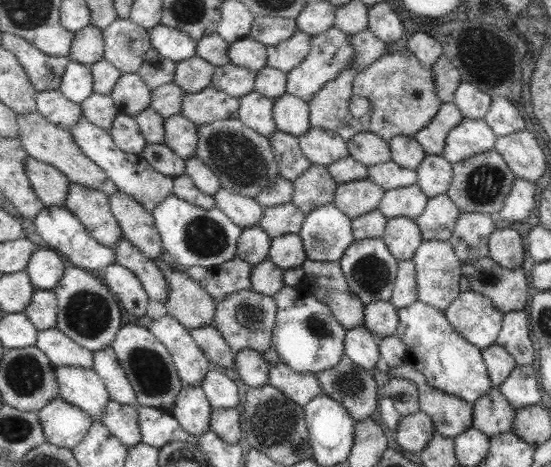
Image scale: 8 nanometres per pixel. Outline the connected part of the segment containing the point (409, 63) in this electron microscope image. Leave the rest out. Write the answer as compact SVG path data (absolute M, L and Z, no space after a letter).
M409 50L384 53L367 68L361 69L353 89L355 95L370 102L370 119L363 129L378 134L384 141L400 134L413 136L434 117L440 104L431 68L424 67Z

